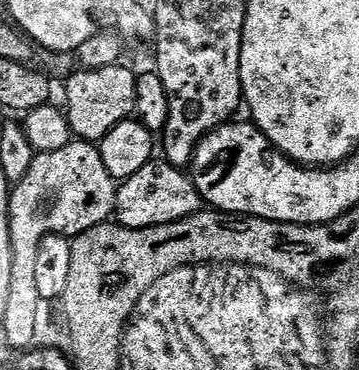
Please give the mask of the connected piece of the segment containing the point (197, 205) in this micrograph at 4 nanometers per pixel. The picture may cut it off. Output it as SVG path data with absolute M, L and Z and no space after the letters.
M151 162L136 170L132 178L118 184L114 216L117 223L125 228L155 228L194 216L203 208L202 196L196 190L193 179L183 169L173 168L165 162Z

